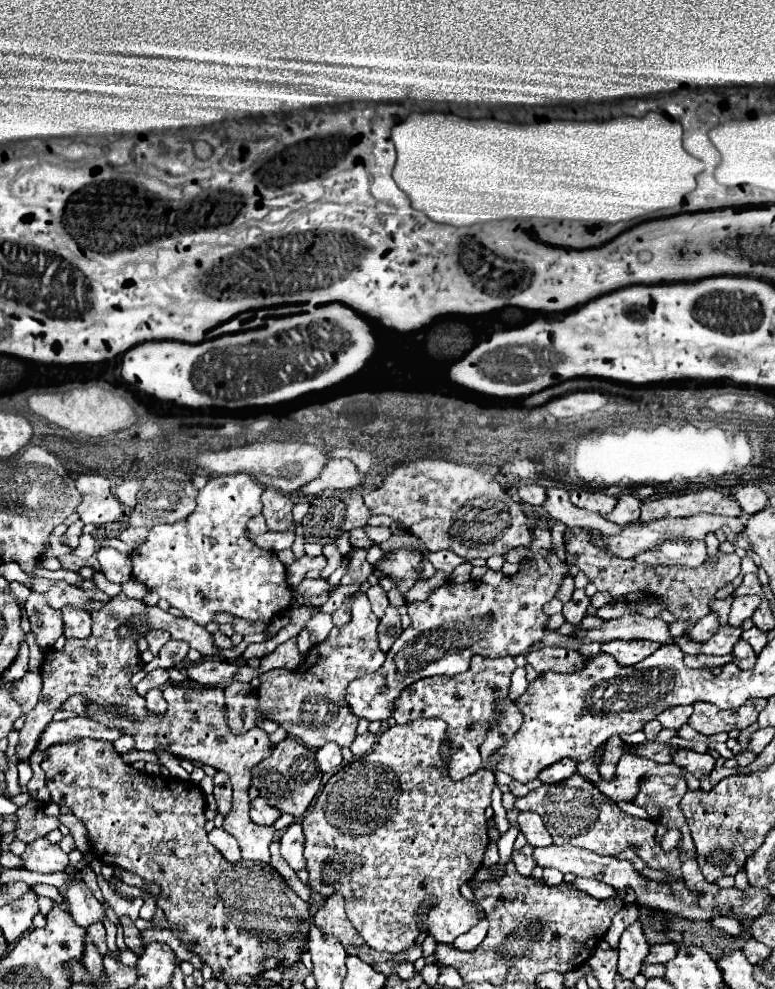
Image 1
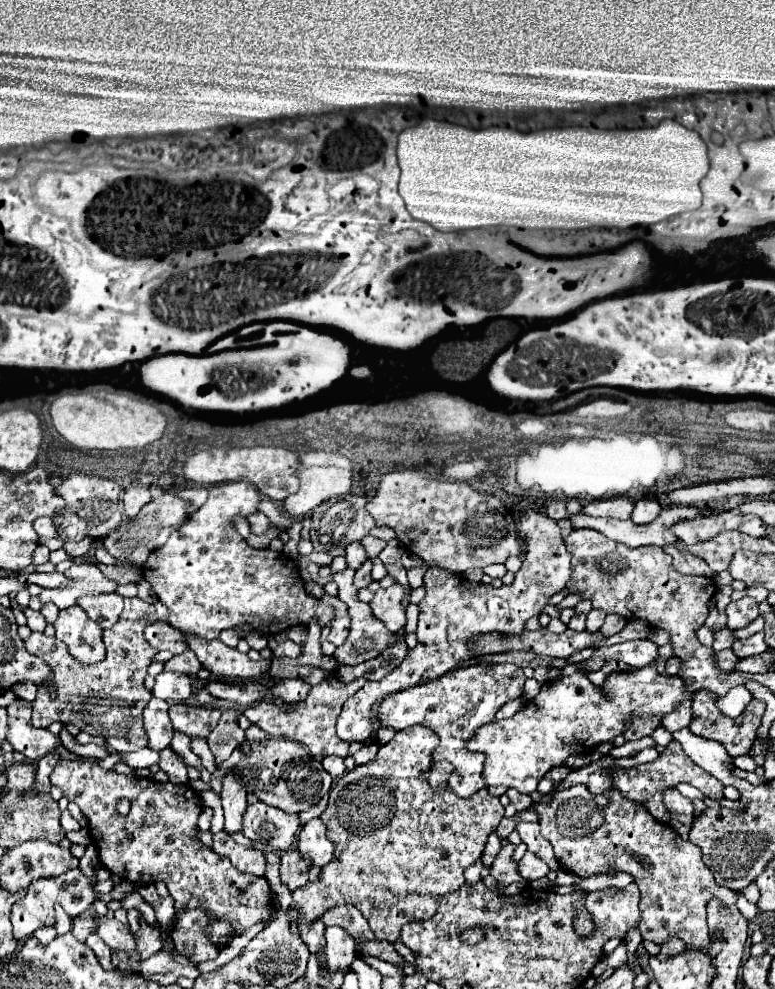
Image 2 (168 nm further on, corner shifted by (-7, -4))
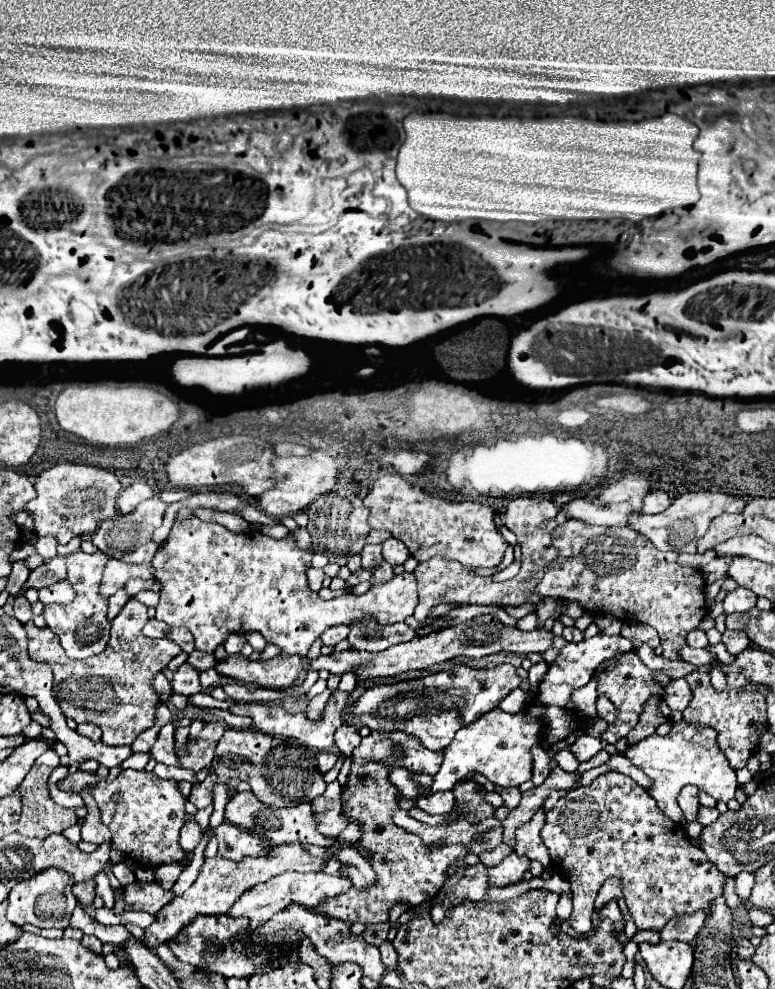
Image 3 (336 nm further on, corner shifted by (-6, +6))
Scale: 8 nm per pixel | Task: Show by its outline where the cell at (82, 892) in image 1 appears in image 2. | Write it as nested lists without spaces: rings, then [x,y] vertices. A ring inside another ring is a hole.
[[[96,915],[96,921],[98,921],[98,927],[96,927],[96,933],[104,939],[104,943],[110,947],[110,949],[116,949],[116,951],[124,951],[128,955],[128,963],[132,967],[134,973],[140,971],[140,955],[136,951],[136,941],[134,941],[134,935],[130,929],[126,929],[120,921],[116,919],[108,919],[108,917],[100,917]]]

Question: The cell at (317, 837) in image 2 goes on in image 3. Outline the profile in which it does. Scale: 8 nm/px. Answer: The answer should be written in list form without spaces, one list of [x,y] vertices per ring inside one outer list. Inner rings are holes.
[[[323,795],[311,801],[313,807],[313,819],[317,823],[317,829],[325,837],[337,837],[345,827],[347,821],[341,817],[341,801],[325,799]]]

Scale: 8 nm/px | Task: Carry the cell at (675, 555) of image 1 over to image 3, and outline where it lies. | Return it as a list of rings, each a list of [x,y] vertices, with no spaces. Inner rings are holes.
[[[713,549],[705,551],[705,553],[681,553],[681,555],[679,555],[679,563],[685,565],[685,567],[703,569],[713,557],[715,557],[715,551],[713,551]]]

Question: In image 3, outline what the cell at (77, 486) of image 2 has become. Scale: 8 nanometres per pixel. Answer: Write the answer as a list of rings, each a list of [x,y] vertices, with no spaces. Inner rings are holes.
[[[61,463],[61,465],[55,465],[51,469],[43,471],[37,477],[35,491],[37,491],[37,497],[33,501],[29,501],[29,505],[25,507],[25,511],[33,513],[33,517],[35,517],[35,533],[39,537],[41,535],[53,535],[59,543],[67,543],[69,539],[73,539],[77,535],[89,535],[89,533],[97,531],[97,527],[105,519],[111,519],[115,515],[117,495],[121,491],[121,483],[107,469],[93,467],[93,465],[81,465],[81,463]]]

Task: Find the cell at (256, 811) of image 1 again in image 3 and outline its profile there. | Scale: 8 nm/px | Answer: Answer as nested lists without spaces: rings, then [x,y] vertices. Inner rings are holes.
[[[241,791],[235,797],[227,801],[225,817],[229,823],[241,827],[243,831],[253,831],[255,835],[261,835],[271,845],[283,845],[283,843],[311,843],[311,845],[331,845],[333,839],[323,837],[313,823],[313,811],[309,803],[299,803],[295,807],[265,807],[251,791]]]

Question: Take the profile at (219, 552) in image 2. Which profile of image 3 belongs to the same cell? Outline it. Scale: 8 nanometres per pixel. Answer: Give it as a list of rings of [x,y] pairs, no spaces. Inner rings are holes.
[[[197,517],[183,519],[183,521],[179,521],[179,523],[173,525],[173,529],[171,529],[171,533],[169,533],[169,539],[157,549],[155,559],[153,559],[153,563],[151,563],[153,569],[155,569],[155,579],[161,583],[161,601],[159,601],[159,605],[157,605],[157,615],[155,615],[155,619],[157,619],[157,621],[165,621],[167,625],[175,625],[175,627],[187,627],[187,629],[193,633],[193,637],[195,637],[195,647],[201,649],[201,651],[205,651],[205,653],[213,653],[217,645],[225,643],[225,639],[227,639],[229,633],[259,631],[267,641],[279,645],[279,647],[283,649],[281,655],[293,655],[293,653],[297,653],[297,655],[307,655],[307,653],[309,653],[309,647],[313,645],[313,641],[315,641],[327,627],[341,625],[341,623],[349,625],[351,621],[361,619],[361,617],[365,617],[365,615],[373,615],[381,625],[391,625],[391,623],[397,623],[397,621],[405,621],[409,615],[413,615],[415,605],[417,605],[417,581],[413,579],[413,573],[407,573],[407,571],[405,571],[405,573],[401,573],[401,575],[393,575],[389,581],[373,585],[373,587],[371,587],[367,593],[363,593],[363,595],[345,593],[345,595],[341,595],[341,597],[335,597],[335,599],[329,599],[329,601],[327,601],[327,599],[321,599],[319,593],[315,593],[315,591],[309,589],[309,583],[307,583],[307,577],[305,577],[305,569],[311,565],[311,557],[313,557],[313,555],[301,551],[291,537],[271,539],[271,537],[267,537],[267,535],[263,535],[263,533],[233,533],[233,531],[225,529],[223,525],[219,525],[219,523],[205,523],[205,521],[197,519]]]

